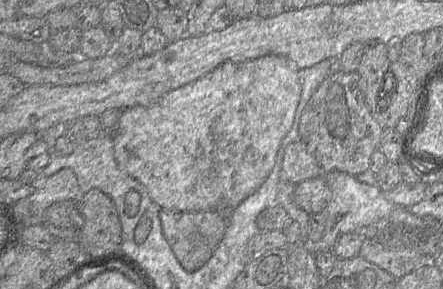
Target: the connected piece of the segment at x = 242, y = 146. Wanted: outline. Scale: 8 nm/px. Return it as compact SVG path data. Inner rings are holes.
M268 55L258 59L235 63L227 61L205 76L166 94L157 104L149 107L135 106L122 110L117 125L118 135L113 140L114 157L119 168L139 181L152 200L161 209L180 212L219 210L231 212L244 199L257 191L271 173L283 138L291 130L301 96L301 83L297 69L288 59Z

